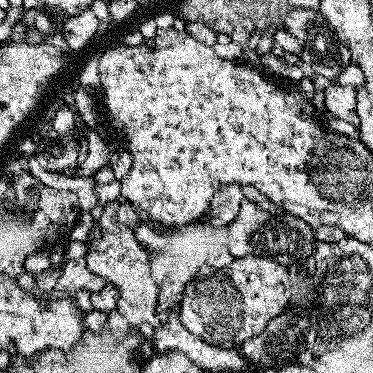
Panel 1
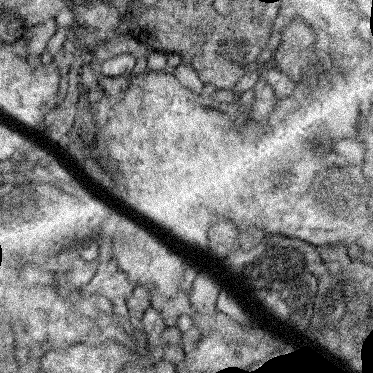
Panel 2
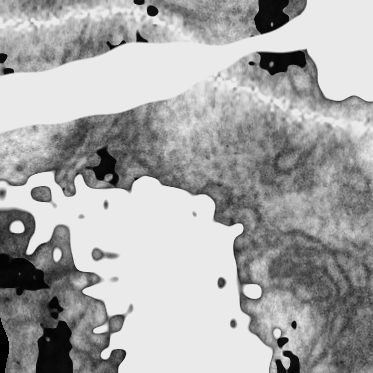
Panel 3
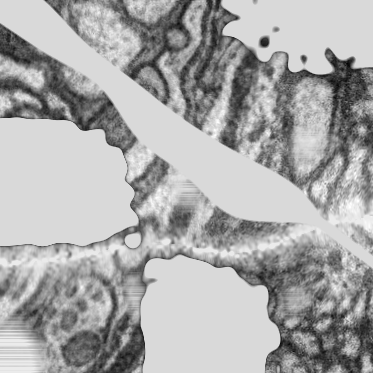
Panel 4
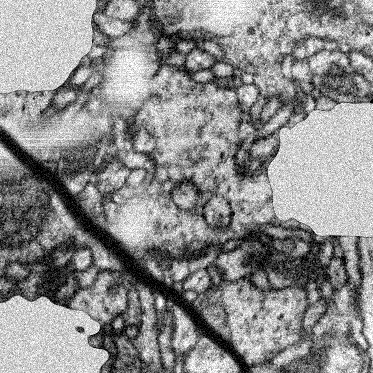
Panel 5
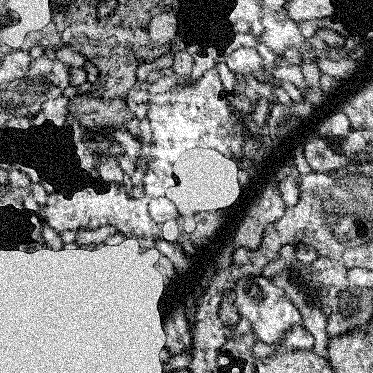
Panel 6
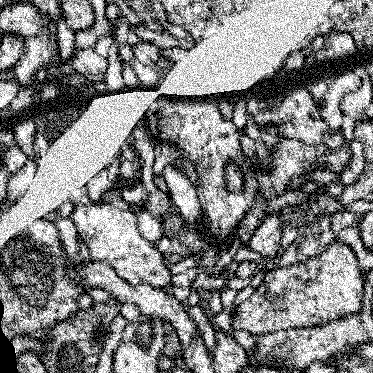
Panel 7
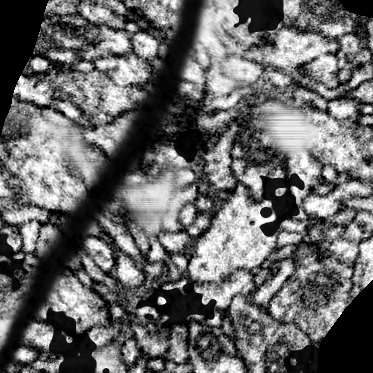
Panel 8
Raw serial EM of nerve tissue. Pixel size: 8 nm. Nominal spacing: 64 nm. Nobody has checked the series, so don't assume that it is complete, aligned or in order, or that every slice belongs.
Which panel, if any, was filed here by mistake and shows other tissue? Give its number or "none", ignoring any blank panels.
4

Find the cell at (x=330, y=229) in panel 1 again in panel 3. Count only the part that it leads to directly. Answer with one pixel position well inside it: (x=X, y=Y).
(x=359, y=274)

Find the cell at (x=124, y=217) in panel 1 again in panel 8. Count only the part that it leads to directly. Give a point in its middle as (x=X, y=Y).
(x=126, y=275)

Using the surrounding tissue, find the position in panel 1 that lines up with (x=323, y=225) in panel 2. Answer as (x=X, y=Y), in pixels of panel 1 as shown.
(x=320, y=205)

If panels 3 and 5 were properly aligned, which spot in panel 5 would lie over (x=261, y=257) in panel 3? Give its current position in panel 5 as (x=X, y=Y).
(x=234, y=250)

